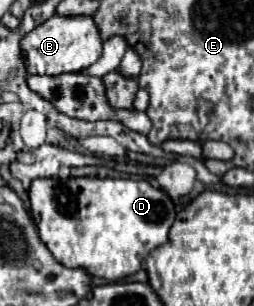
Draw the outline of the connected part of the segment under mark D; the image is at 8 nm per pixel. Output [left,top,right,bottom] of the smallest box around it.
[29,178,177,282]

